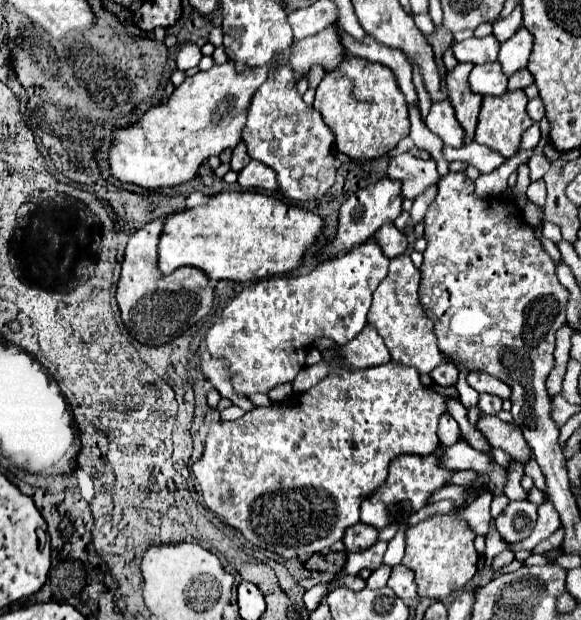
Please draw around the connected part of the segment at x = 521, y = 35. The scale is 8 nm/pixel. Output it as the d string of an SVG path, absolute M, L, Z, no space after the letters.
M519 28L499 50L497 60L503 66L503 72L511 76L517 70L527 68L531 48L533 48L533 36L525 28Z

